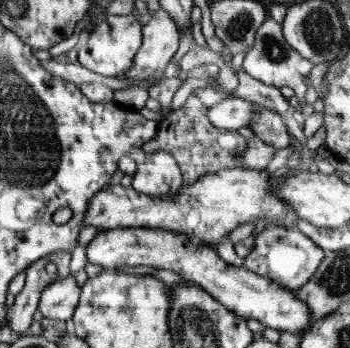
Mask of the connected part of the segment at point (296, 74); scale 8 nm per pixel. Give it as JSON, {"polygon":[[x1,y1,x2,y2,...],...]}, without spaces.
{"polygon":[[271,18,265,19,259,27,254,47,247,52,243,62,243,70,267,86,279,89,283,86,289,86,302,96,304,89,307,88,303,85,303,80,309,75,313,65,309,60,302,58,286,41,281,23]]}

